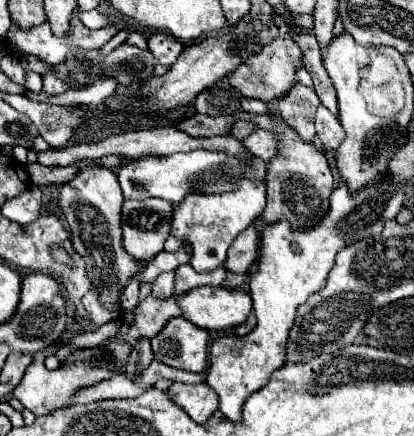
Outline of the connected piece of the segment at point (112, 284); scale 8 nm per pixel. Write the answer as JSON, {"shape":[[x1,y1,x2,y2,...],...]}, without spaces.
{"shape":[[92,164,78,170,70,184,62,184,58,194,58,206,70,226,74,250,86,260,86,268,92,286,100,290,100,298,110,308,118,304,118,290,138,272,138,262,122,250,122,230,118,226,122,208,122,190,112,170]]}

